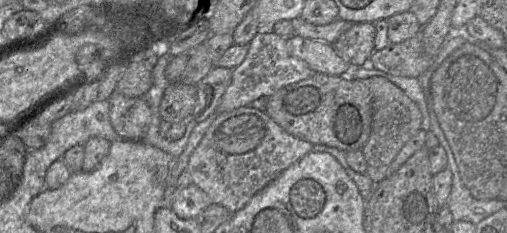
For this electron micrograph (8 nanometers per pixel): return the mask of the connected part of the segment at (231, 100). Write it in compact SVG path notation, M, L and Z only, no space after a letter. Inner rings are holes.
M262 29L249 43L244 61L233 69L231 83L217 107L216 114L250 106L258 98L270 97L281 88L308 79L313 74L313 70L305 61L291 54L287 39L275 34L271 29Z

